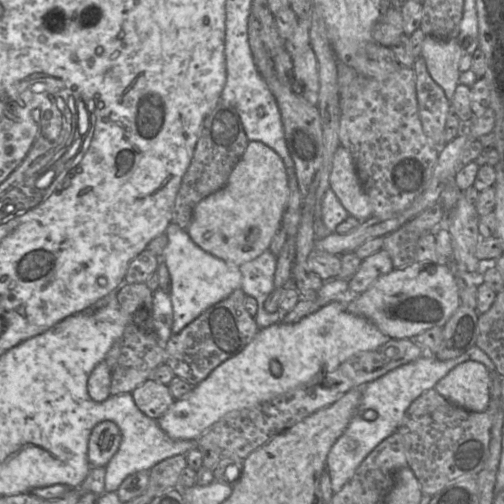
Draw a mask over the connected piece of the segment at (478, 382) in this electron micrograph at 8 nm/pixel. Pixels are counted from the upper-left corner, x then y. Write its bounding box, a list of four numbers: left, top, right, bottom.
[434,361,490,412]

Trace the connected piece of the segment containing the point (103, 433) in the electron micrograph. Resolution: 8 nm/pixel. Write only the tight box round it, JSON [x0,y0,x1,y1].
[87,421,121,467]

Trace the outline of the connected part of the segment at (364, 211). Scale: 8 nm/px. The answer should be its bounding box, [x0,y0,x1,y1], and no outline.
[329,145,372,221]

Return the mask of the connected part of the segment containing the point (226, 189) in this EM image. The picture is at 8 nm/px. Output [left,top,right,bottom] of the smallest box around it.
[188,141,289,266]

